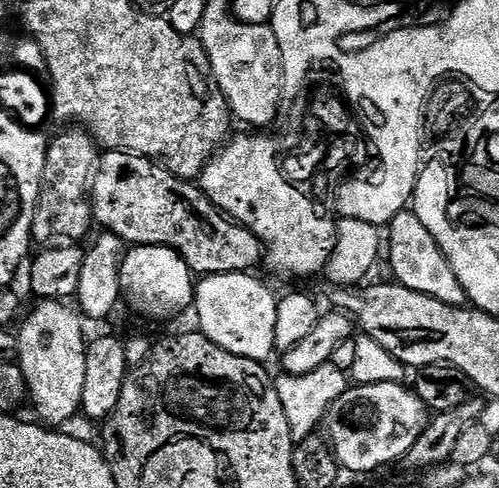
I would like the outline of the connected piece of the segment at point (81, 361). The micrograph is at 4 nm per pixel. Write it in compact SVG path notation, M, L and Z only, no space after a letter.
M48 300L38 301L36 305L26 316L21 330L16 331L16 365L25 377L28 397L37 405L37 414L42 418L38 419L46 427L61 428L81 410L83 380L87 376L87 337L81 327L82 319L72 305Z

